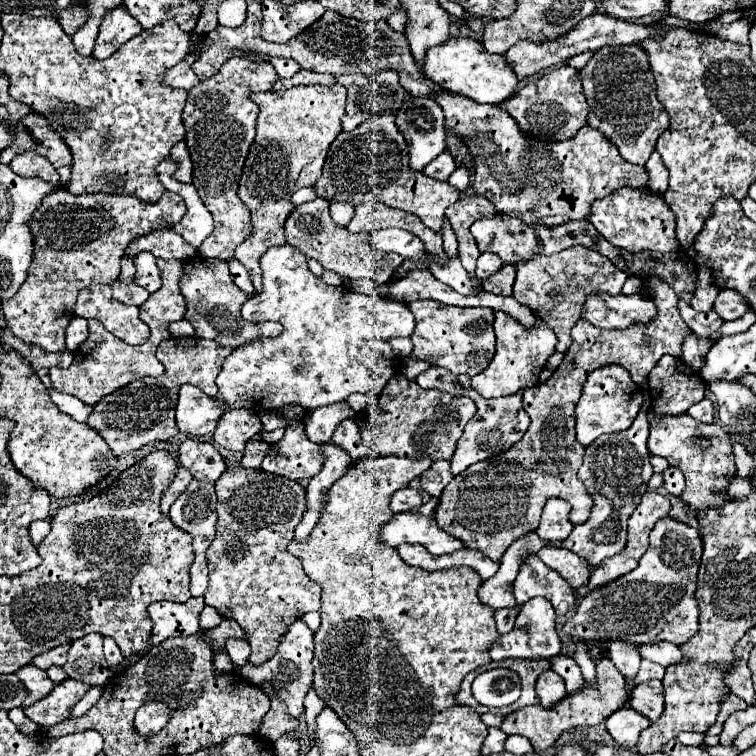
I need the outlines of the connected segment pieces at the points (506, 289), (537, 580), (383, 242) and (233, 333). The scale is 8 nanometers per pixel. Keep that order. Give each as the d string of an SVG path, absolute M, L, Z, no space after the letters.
M506 264L494 276L490 276L486 282L482 282L482 286L484 286L486 292L500 294L500 296L512 296L514 278L516 278L516 268Z
M530 554L522 562L514 580L514 598L522 606L536 596L550 600L558 616L564 616L576 604L570 584L566 584L556 572L546 568L546 564L536 554Z
M402 228L378 230L372 234L372 244L380 252L394 252L406 260L426 260L426 264L430 262L428 256L422 256L422 242Z
M200 254L188 258L182 262L184 264L184 274L180 278L180 292L186 298L186 320L196 328L198 338L208 338L216 340L222 346L228 348L238 348L242 344L248 344L250 340L258 336L280 336L282 326L278 322L262 322L262 324L250 324L242 320L240 308L248 300L248 294L244 294L230 276L228 264L218 260L218 258L204 258Z

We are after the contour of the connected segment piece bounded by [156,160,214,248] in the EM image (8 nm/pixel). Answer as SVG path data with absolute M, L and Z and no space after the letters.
M163 160L156 168L156 172L158 172L164 188L180 194L186 202L186 208L188 208L184 218L172 226L174 232L182 234L188 244L198 248L214 228L212 226L212 214L206 210L206 206L202 204L202 200L200 200L200 196L192 184L182 184L182 182L176 182L172 178L172 174L177 168L177 164L172 160Z

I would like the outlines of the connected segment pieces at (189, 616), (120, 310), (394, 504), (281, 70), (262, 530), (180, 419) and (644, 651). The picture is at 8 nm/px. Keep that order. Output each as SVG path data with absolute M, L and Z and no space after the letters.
M190 598L184 604L176 602L154 602L148 614L154 622L150 646L158 646L172 636L192 636L200 630L200 612L204 610L204 598Z
M92 284L78 292L74 314L82 318L96 318L114 336L126 344L144 344L148 338L146 324L138 318L136 306L120 304L112 298L110 286Z
M402 488L392 496L390 502L390 510L392 512L408 512L408 510L416 510L422 504L422 494L420 490L414 488Z
M278 56L266 58L266 60L274 66L274 70L280 78L290 78L298 72L298 64L294 64L294 60L286 60L286 58L278 58Z
M234 466L220 476L216 482L216 496L218 496L218 532L214 544L208 548L208 570L210 570L210 582L206 590L206 604L216 608L218 614L224 618L236 620L242 630L246 632L246 640L252 646L250 662L254 666L264 664L270 660L278 646L282 636L286 636L288 626L302 618L310 610L320 610L320 584L312 582L306 572L302 570L302 564L296 556L292 556L286 546L294 538L294 528L300 524L304 512L306 512L306 492L300 486L300 482L294 482L290 478L282 478L276 474L268 474L252 468Z
M184 384L180 388L178 404L176 404L176 424L180 432L206 436L216 430L218 418L222 412L210 404L210 396L206 396L200 388L192 384Z
M666 642L666 644L656 644L656 646L644 644L642 648L638 648L638 652L640 652L642 658L652 660L652 662L664 666L664 668L668 668L668 666L672 666L672 664L684 664L684 656L682 656L682 652L680 652L680 646L670 644L670 642Z

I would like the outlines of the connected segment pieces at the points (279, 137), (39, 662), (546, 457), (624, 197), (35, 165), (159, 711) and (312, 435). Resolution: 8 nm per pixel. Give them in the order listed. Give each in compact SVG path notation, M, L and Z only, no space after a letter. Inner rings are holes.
M334 84L330 88L294 86L280 92L256 92L252 94L252 100L258 104L260 114L256 120L256 138L250 146L240 178L238 196L252 212L254 232L236 248L234 256L248 268L258 294L262 292L262 254L270 246L286 244L284 222L294 210L290 196L302 186L314 186L322 174L322 164L330 144L342 132L340 118L344 112L346 88L342 84Z
M62 644L58 648L52 648L50 652L44 652L42 656L36 656L34 658L34 666L42 668L42 670L48 670L50 666L64 666L66 664L66 654L68 654L68 644Z
M660 280L658 288L654 288L652 300L658 304L658 320L654 320L654 324L634 324L634 328L626 330L598 330L582 318L574 326L574 342L562 364L544 384L536 384L524 392L522 406L530 416L530 426L516 448L486 462L472 464L466 472L454 476L454 480L442 490L434 518L444 532L460 540L466 548L480 550L490 560L500 562L502 554L514 540L538 528L540 512L548 498L562 498L572 506L572 524L582 524L590 518L594 500L578 480L584 446L576 440L574 408L592 370L606 364L620 364L630 372L636 384L642 384L664 354L682 354L682 336L690 330L678 316L678 296Z
M622 188L620 192L614 192L606 198L594 200L592 204L592 216L588 218L594 228L612 244L618 248L624 248L628 252L640 252L640 250L658 250L658 252L672 252L678 250L676 240L676 216L668 208L662 196L644 190L632 190Z
M24 152L22 156L16 156L10 164L10 168L18 176L32 176L32 178L42 178L50 184L58 184L58 174L56 168L48 164L48 160L42 160L42 156L34 156L34 152Z
M148 702L134 716L134 728L142 736L154 736L170 720L170 708L162 702Z
M338 402L330 404L326 408L318 408L314 412L308 412L304 416L304 426L306 426L306 436L314 444L328 444L332 440L334 430L340 426L340 422L354 418L354 410L350 408L348 402Z

